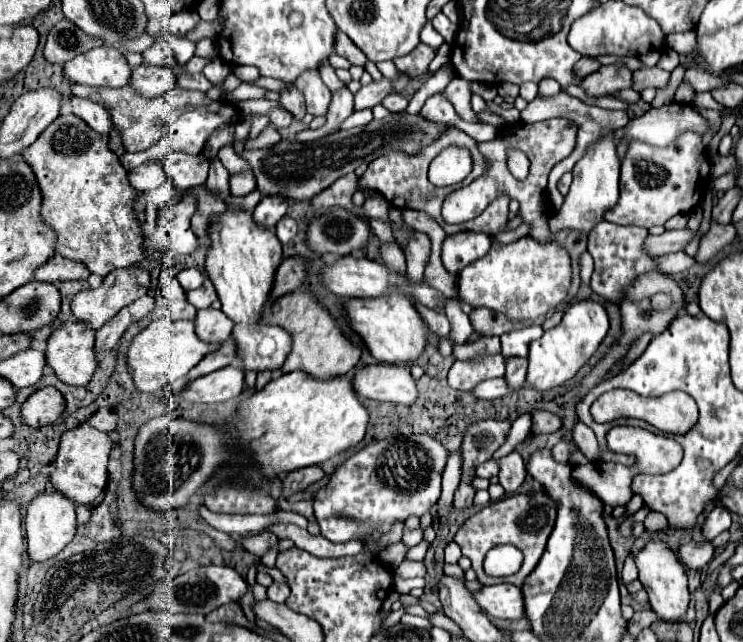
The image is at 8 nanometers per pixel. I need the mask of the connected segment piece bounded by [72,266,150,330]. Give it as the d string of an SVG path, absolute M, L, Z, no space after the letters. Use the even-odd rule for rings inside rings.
M132 266L132 268L118 268L112 270L104 282L98 288L90 288L90 290L82 290L74 296L72 300L72 312L78 320L84 320L86 324L90 324L94 330L98 330L102 324L106 324L120 308L132 304L134 300L138 300L140 296L144 296L148 292L150 286L150 274L144 268Z

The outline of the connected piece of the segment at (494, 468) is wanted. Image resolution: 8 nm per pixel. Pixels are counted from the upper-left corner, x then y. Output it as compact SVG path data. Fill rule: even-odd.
M488 460L476 468L476 476L480 478L492 478L492 476L498 476L498 472L500 472L500 466L496 460Z

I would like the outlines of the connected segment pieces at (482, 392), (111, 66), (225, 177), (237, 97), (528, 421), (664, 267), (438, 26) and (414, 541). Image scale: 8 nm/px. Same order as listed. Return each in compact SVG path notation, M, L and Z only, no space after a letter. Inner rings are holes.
M496 378L496 380L484 380L484 382L480 382L480 384L472 390L472 394L474 394L476 398L488 398L488 400L492 400L492 398L502 398L502 396L506 396L506 394L508 394L508 388L506 388L504 378Z
M100 46L66 62L64 78L68 84L122 88L128 84L130 66L120 50Z
M210 158L210 174L205 183L206 188L216 196L227 197L230 195L229 178L230 174L222 166L222 162L218 158Z
M242 82L234 92L228 94L228 100L240 102L240 100L250 100L250 98L262 98L264 92L266 92L264 88L256 88L256 86L250 86L250 84Z
M530 414L518 416L518 418L512 422L512 428L510 428L510 434L508 434L508 442L506 442L502 448L498 448L492 458L498 460L498 458L510 454L510 452L514 450L514 446L516 446L518 442L522 442L522 440L530 434L530 426L532 426L532 416L530 416Z
M678 252L678 254L666 254L658 258L658 268L664 274L678 274L684 272L688 268L692 268L696 264L694 258L690 258L686 252Z
M442 12L436 14L436 16L432 18L432 26L434 26L436 32L440 32L440 34L444 36L446 42L452 42L454 36L456 36L456 30L458 30L458 28L456 28L456 26L454 26Z
M416 528L416 530L406 530L404 536L402 536L402 542L406 544L406 548L414 548L422 542L422 530Z

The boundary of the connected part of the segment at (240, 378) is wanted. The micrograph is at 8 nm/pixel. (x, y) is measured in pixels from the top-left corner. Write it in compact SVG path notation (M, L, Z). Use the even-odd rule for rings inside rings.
M232 364L190 382L190 386L186 386L186 390L180 390L178 396L188 402L216 404L240 396L242 388L244 388L244 372Z

